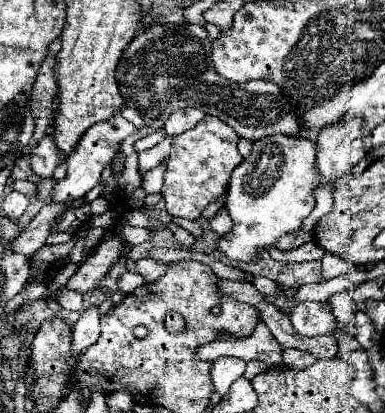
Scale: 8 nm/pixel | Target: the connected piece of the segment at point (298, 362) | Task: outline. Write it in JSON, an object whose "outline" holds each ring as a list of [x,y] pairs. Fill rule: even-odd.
{"outline":[[[287,348],[287,350],[283,352],[283,362],[285,362],[285,366],[289,366],[289,368],[307,368],[307,366],[311,366],[315,360],[317,360],[317,358],[315,358],[313,354],[309,354],[309,352],[305,352],[305,350],[299,350],[299,348]]]}

